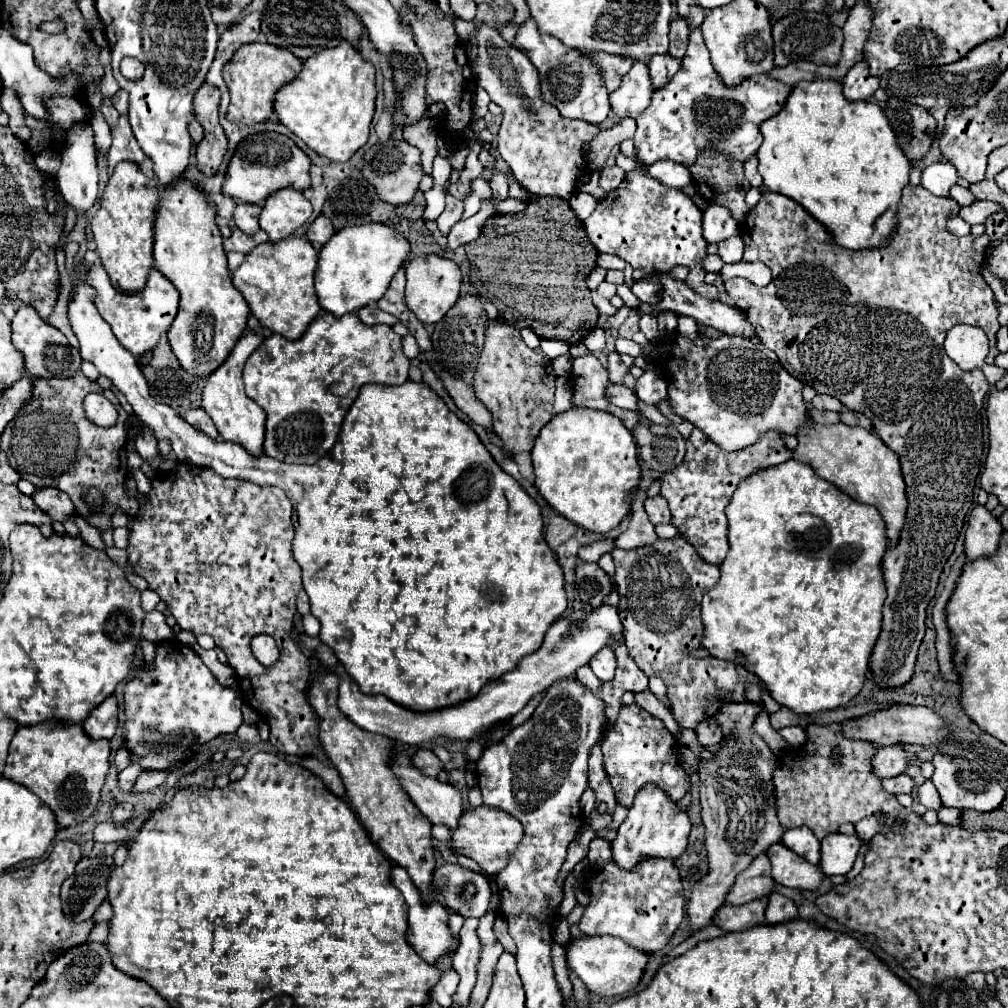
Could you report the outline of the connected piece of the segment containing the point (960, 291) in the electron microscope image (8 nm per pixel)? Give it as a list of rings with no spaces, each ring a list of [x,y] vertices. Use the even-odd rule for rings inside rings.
[[[906,185],[904,191],[902,191],[902,197],[900,197],[900,203],[898,203],[898,211],[896,211],[896,231],[892,233],[892,237],[888,239],[886,245],[882,247],[870,247],[870,249],[862,249],[862,251],[848,251],[848,249],[842,249],[840,251],[832,251],[834,247],[838,247],[834,243],[834,237],[830,235],[830,231],[820,223],[816,221],[812,215],[808,215],[808,211],[804,211],[804,207],[792,199],[788,199],[786,195],[782,193],[772,193],[768,189],[764,189],[762,193],[762,199],[758,203],[756,209],[750,211],[748,219],[742,223],[742,237],[746,241],[746,249],[744,249],[744,261],[762,261],[770,267],[772,271],[772,281],[770,285],[766,287],[756,287],[754,283],[750,283],[748,279],[744,277],[734,277],[734,279],[728,279],[724,283],[728,295],[734,299],[736,307],[742,309],[748,317],[748,321],[752,323],[758,339],[768,347],[772,349],[780,363],[784,365],[784,369],[794,375],[796,379],[800,379],[804,385],[810,385],[814,387],[818,393],[824,393],[824,395],[832,395],[836,397],[844,407],[848,407],[850,411],[860,411],[864,413],[872,425],[874,425],[874,431],[880,435],[880,439],[892,449],[898,453],[900,457],[900,465],[902,465],[902,475],[904,475],[904,481],[906,481],[906,495],[908,495],[908,505],[910,505],[910,511],[908,511],[908,519],[906,519],[906,525],[904,525],[904,531],[902,531],[902,537],[900,537],[900,543],[896,547],[888,547],[886,551],[886,557],[884,557],[884,563],[882,563],[882,569],[884,569],[884,581],[886,581],[886,591],[888,591],[888,597],[886,597],[886,603],[884,603],[884,609],[882,609],[882,633],[878,637],[878,643],[874,647],[874,653],[870,657],[870,669],[872,669],[872,675],[874,675],[874,681],[880,685],[880,687],[898,687],[902,683],[906,683],[910,677],[912,677],[912,671],[914,671],[914,661],[916,661],[916,653],[918,653],[918,645],[924,637],[924,619],[926,619],[926,607],[930,603],[930,599],[934,597],[934,591],[936,591],[936,585],[938,585],[938,577],[942,573],[942,567],[944,563],[948,561],[948,557],[952,555],[954,551],[954,545],[956,545],[956,539],[964,527],[964,519],[966,519],[966,513],[970,511],[972,507],[972,493],[974,493],[974,485],[976,485],[976,477],[980,473],[980,461],[982,461],[982,449],[984,449],[984,439],[982,439],[982,403],[984,403],[984,397],[988,395],[990,391],[990,385],[984,377],[984,373],[980,369],[972,369],[972,371],[962,371],[944,351],[944,337],[946,333],[958,325],[958,323],[970,323],[970,325],[980,325],[988,339],[990,339],[990,353],[986,357],[986,363],[992,363],[994,357],[998,355],[998,349],[996,349],[996,333],[1000,329],[998,325],[998,305],[994,301],[994,293],[992,289],[988,287],[984,275],[982,275],[982,265],[986,261],[986,251],[990,247],[990,237],[984,233],[980,237],[974,237],[974,235],[968,235],[968,237],[958,237],[954,233],[948,231],[948,219],[952,215],[956,215],[960,211],[960,205],[952,199],[952,197],[936,197],[932,193],[928,193],[924,187],[912,187],[912,185]]]

